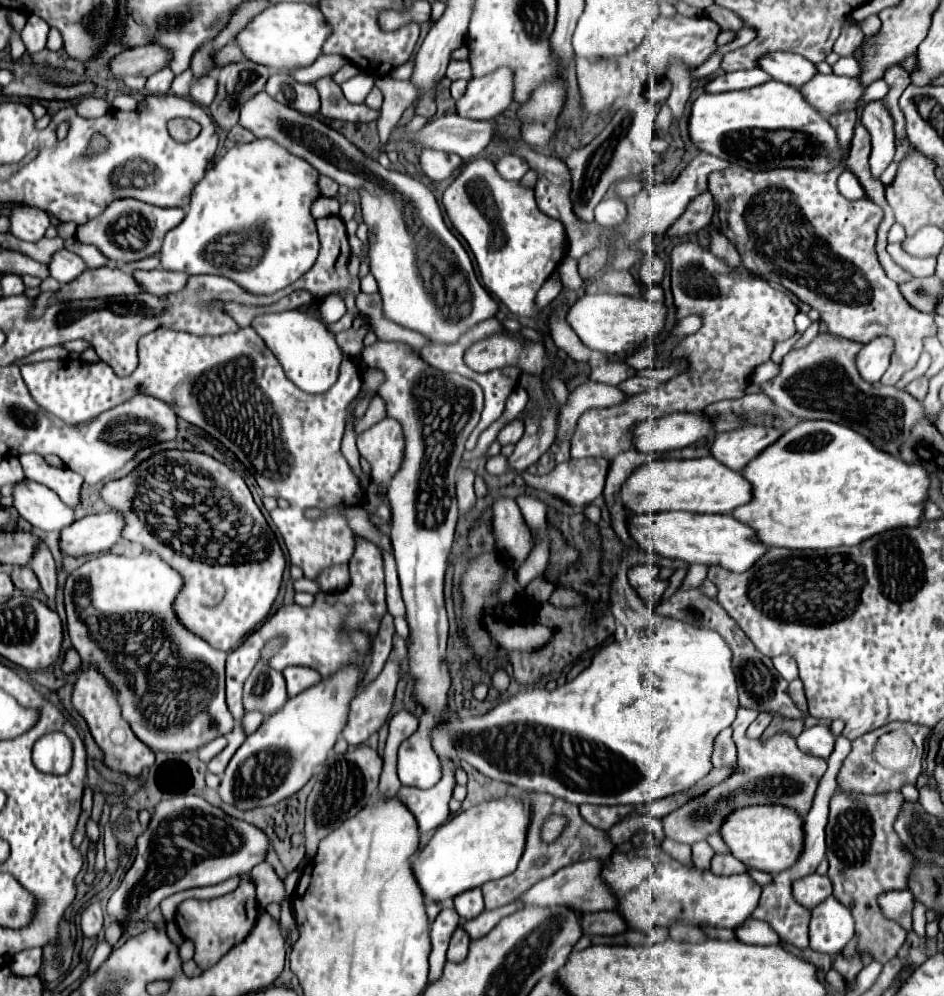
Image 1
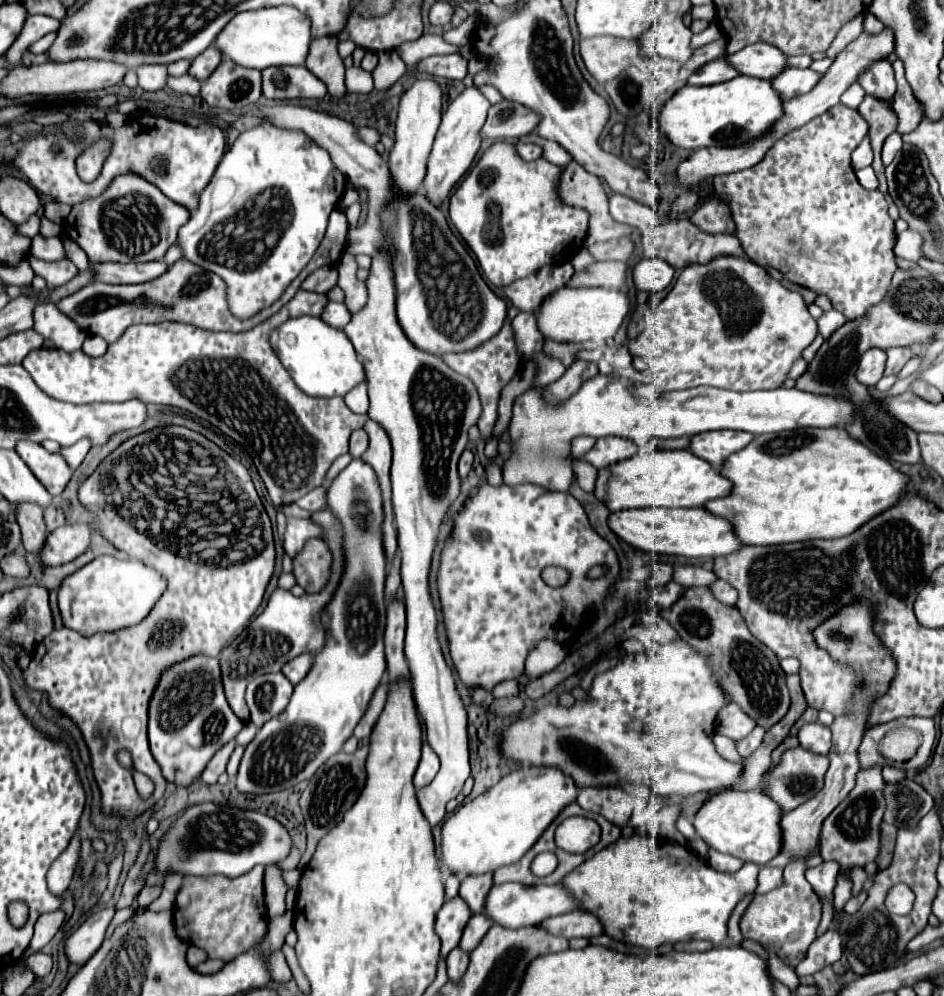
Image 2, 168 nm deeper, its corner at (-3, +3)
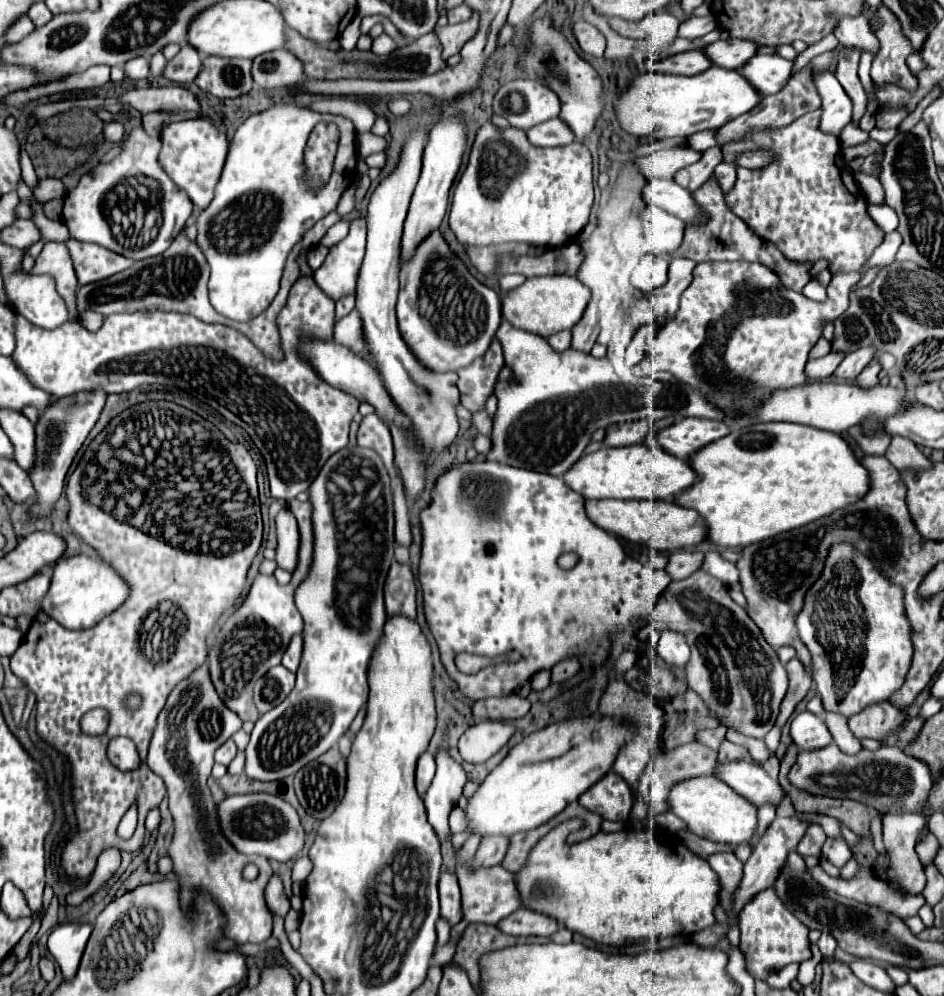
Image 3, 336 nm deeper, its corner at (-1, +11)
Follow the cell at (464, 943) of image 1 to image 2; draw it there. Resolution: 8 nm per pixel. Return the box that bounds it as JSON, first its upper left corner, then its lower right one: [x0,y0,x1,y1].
[446,948,470,980]

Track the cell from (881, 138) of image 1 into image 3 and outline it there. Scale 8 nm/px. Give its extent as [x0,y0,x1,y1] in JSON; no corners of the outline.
[832,16,878,54]

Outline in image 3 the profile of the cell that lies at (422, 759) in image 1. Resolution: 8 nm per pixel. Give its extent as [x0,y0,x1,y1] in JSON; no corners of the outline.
[416,752,436,796]

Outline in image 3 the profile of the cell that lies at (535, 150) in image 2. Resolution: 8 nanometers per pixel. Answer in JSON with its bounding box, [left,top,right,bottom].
[526,118,574,148]

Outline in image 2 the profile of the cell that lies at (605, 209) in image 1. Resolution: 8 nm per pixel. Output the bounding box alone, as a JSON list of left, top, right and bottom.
[610,194,658,230]

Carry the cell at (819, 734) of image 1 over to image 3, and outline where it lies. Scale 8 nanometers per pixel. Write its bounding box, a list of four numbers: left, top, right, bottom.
[790,712,832,750]

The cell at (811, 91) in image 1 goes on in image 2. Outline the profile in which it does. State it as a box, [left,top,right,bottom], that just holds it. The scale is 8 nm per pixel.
[772,68,822,98]

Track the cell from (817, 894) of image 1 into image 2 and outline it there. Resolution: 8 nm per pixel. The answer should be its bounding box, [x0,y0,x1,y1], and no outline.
[806,862,840,928]

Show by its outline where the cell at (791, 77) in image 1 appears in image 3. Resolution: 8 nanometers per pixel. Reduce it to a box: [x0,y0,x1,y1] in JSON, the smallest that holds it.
[704,38,758,70]

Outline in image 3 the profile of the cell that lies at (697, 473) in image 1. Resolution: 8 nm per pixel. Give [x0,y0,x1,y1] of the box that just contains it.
[562,444,698,500]

